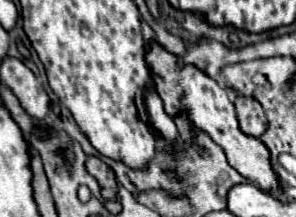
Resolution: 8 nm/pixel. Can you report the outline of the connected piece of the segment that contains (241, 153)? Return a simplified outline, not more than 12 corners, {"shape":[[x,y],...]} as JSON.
{"shape":[[148,48],[156,92],[170,116],[186,112],[230,166],[280,196],[262,140],[240,130],[226,90]]}

